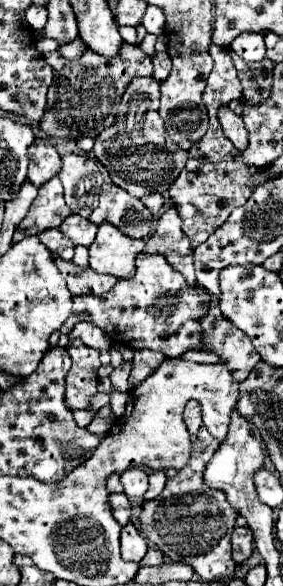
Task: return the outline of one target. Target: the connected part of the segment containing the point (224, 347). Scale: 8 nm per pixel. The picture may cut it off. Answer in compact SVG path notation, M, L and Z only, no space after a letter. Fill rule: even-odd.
M210 295L208 315L200 321L200 327L204 335L202 351L216 353L222 359L224 367L234 375L234 379L238 383L244 381L254 369L254 365L260 361L260 355L256 353L252 341L240 329L232 327L230 321L224 319L218 309L218 299L214 295ZM208 335L212 337L210 341Z

